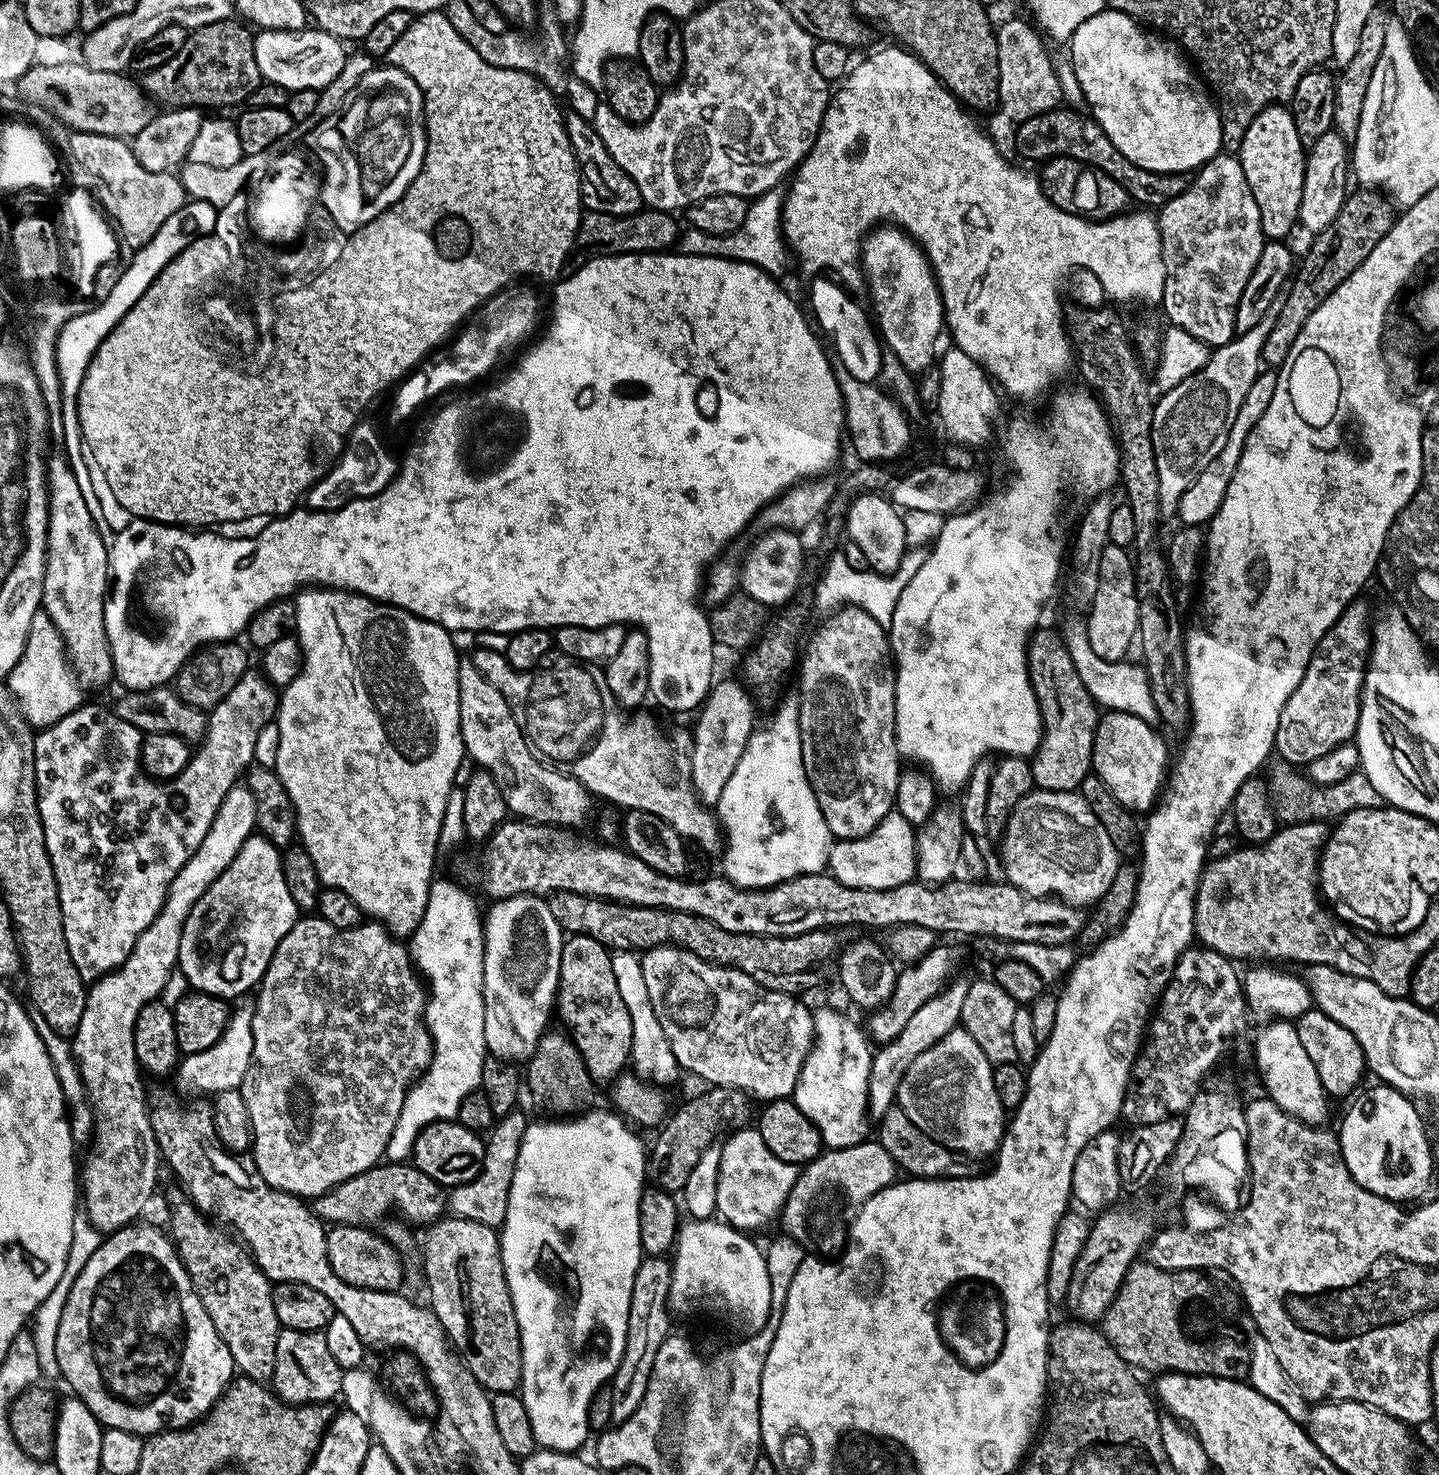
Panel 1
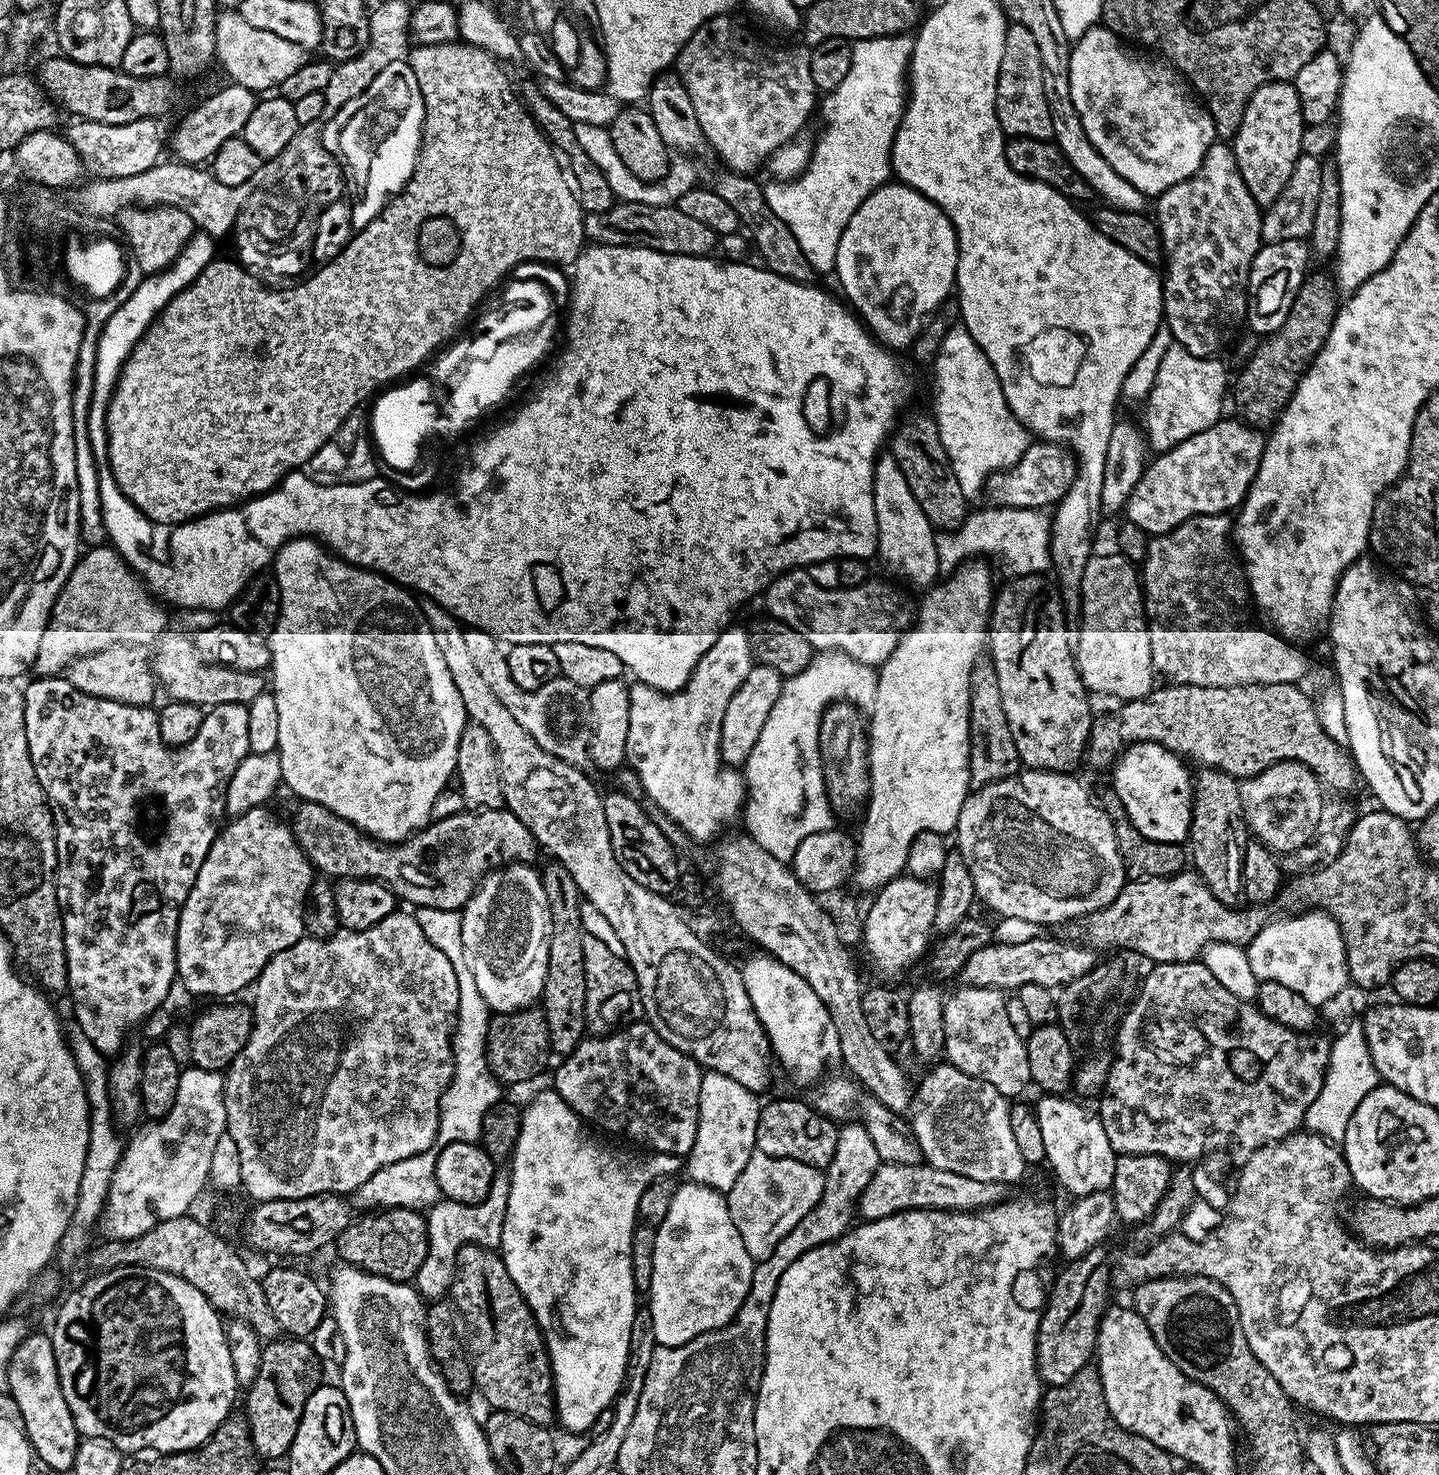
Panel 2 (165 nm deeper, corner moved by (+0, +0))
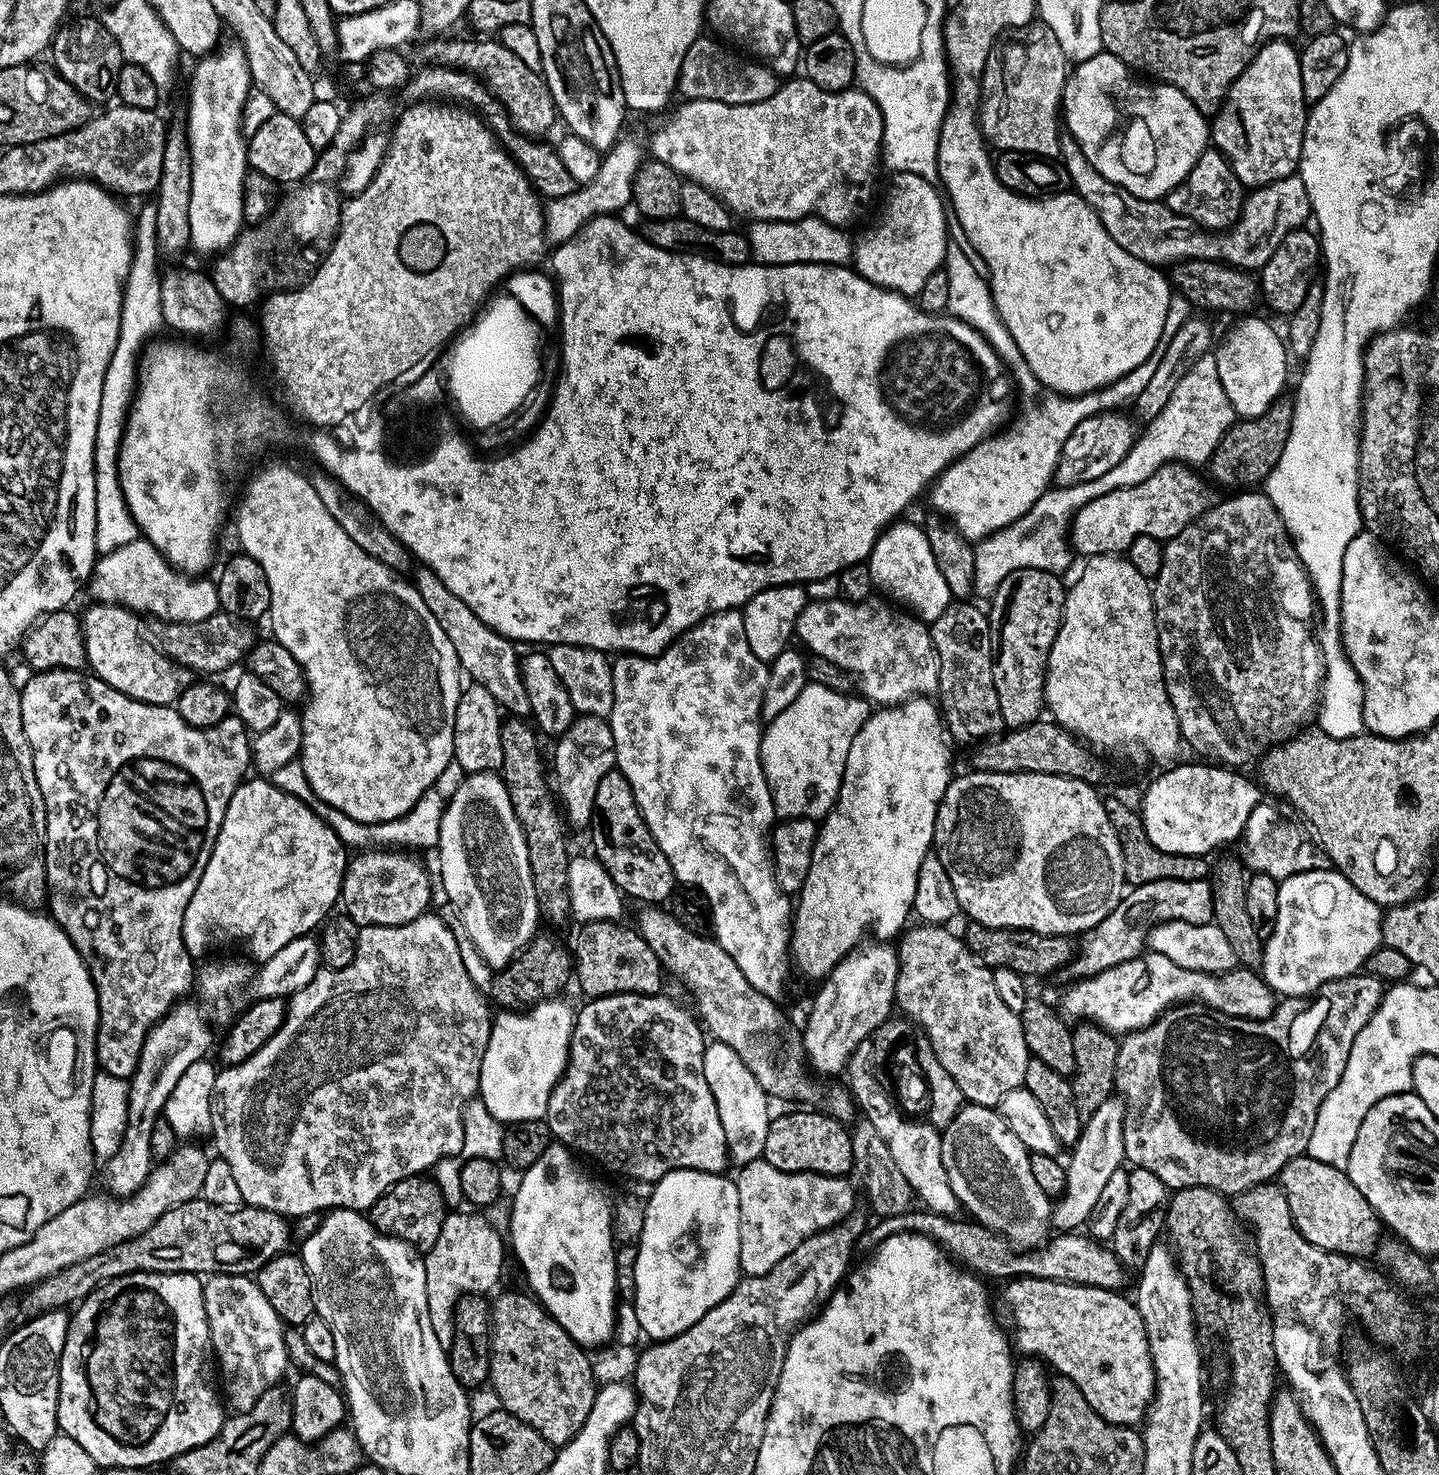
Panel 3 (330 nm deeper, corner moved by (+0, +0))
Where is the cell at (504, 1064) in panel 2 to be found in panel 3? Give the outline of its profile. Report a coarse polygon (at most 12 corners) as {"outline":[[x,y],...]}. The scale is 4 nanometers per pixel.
{"outline":[[537,934],[493,975],[490,1000],[524,1010],[559,997],[573,953]]}

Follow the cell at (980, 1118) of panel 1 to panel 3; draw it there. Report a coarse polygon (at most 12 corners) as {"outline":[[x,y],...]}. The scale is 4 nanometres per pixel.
{"outline":[[996,1108],[940,1132],[961,1209],[1021,1249],[1049,1239],[1053,1201]]}

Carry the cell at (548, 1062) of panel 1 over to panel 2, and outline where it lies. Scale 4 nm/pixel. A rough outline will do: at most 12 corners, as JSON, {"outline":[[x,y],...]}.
{"outline":[[566,866],[539,874],[550,910],[542,1007],[551,1051],[586,1036],[582,897]]}

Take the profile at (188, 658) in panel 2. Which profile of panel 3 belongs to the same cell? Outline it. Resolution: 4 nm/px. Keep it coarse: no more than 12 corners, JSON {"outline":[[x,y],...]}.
{"outline":[[132,609],[82,612],[87,667],[138,702],[175,705],[189,669]]}

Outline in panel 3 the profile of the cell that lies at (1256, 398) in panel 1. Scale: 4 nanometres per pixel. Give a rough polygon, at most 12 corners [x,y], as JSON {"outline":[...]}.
{"outline":[[1179,462],[1072,517],[1081,557],[1173,540],[1214,503]]}

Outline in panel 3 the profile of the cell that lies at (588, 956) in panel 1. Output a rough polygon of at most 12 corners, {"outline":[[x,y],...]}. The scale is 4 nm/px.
{"outline":[[627,923],[580,924],[585,997],[655,996],[666,972]]}

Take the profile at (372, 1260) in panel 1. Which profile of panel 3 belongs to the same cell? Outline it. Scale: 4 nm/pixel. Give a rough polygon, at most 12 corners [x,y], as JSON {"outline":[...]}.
{"outline":[[402,1178],[370,1209],[373,1228],[421,1254],[446,1205],[435,1179]]}

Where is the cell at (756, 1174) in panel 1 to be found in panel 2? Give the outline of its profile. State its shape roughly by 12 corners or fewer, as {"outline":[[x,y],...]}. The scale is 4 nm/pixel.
{"outline":[[753,1151],[728,1193],[754,1262],[814,1210],[824,1173]]}

